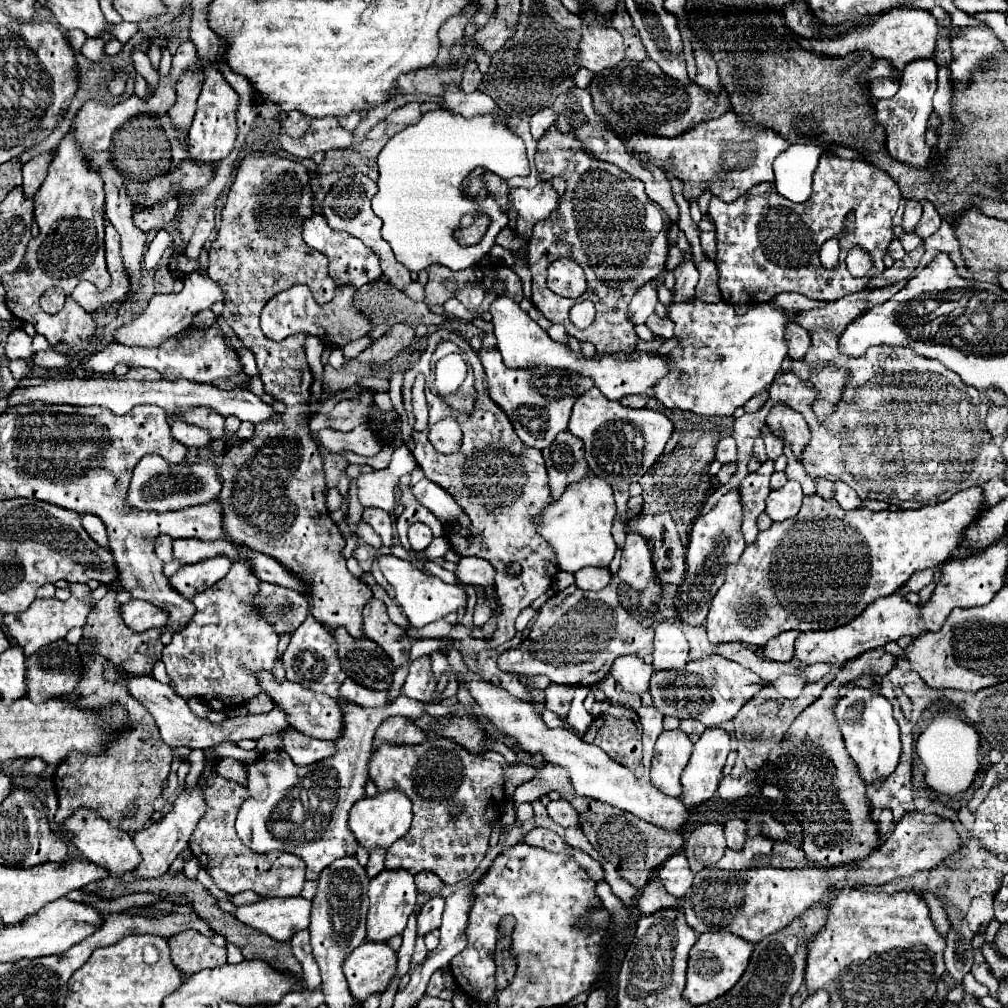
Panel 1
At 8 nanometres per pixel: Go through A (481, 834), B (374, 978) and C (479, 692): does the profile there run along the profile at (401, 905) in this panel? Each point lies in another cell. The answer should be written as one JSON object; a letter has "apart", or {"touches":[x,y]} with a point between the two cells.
{"A":{"touches":[401,868]},"B":{"touches":[375,941]},"C":"apart"}

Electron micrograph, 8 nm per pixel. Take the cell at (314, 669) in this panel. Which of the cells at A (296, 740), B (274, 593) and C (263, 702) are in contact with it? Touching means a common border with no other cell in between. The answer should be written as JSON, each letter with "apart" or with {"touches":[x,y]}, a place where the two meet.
{"A":"apart","B":{"touches":[300,623]},"C":"apart"}

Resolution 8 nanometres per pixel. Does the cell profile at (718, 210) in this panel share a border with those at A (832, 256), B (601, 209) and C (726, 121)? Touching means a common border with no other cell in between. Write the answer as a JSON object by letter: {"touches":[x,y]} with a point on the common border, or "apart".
{"A":{"touches":[838,255]},"B":"apart","C":{"touches":[740,195]}}

